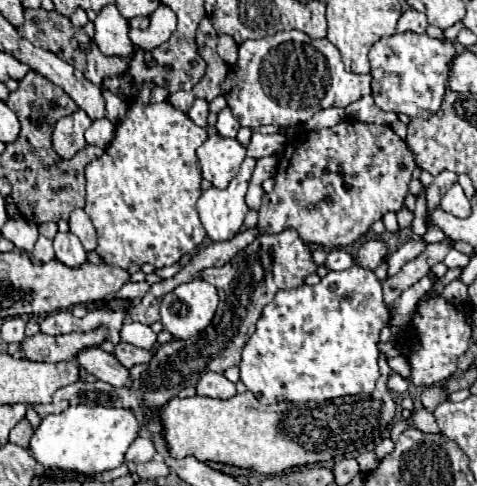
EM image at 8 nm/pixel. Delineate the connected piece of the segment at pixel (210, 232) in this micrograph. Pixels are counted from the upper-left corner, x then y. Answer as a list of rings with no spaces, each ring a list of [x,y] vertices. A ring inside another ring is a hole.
[[[246,156],[238,176],[228,184],[228,188],[218,190],[212,186],[206,192],[202,192],[202,196],[198,198],[196,208],[200,214],[200,222],[204,224],[206,236],[212,242],[230,240],[230,236],[238,234],[248,214],[244,196],[246,196],[254,166],[256,166],[256,160]]]

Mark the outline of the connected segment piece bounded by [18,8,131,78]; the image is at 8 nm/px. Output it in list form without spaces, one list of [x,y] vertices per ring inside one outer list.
[[[26,8],[24,18],[26,18],[24,24],[18,28],[18,34],[22,38],[30,40],[34,46],[40,46],[40,48],[46,48],[46,50],[54,52],[56,56],[60,56],[62,60],[66,60],[68,64],[78,68],[86,78],[119,76],[125,72],[128,63],[131,61],[128,57],[102,56],[102,52],[98,50],[94,40],[88,38],[84,28],[78,28],[78,26],[70,24],[70,20],[66,16],[60,16],[56,10],[46,12],[44,8],[36,8],[36,10]]]

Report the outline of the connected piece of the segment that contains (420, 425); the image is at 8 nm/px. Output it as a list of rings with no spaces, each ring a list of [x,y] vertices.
[[[418,406],[408,420],[402,420],[402,422],[398,422],[398,424],[392,428],[392,440],[396,442],[398,436],[400,436],[406,428],[418,428],[420,432],[426,432],[426,434],[428,434],[428,432],[430,432],[430,434],[440,432],[440,430],[438,430],[438,424],[436,424],[436,420],[434,420],[434,414],[428,412],[424,406]]]

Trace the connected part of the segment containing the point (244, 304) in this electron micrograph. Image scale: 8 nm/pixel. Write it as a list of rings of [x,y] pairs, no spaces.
[[[296,230],[258,236],[258,240],[248,244],[222,268],[206,268],[202,272],[202,278],[214,284],[220,296],[220,304],[214,314],[214,320],[202,334],[190,340],[172,340],[162,344],[154,352],[148,364],[140,364],[130,370],[132,388],[114,388],[102,380],[96,382],[78,380],[54,392],[50,404],[34,404],[36,414],[40,418],[46,418],[48,414],[58,414],[72,404],[130,408],[136,414],[140,412],[142,406],[164,406],[170,398],[178,396],[182,388],[196,386],[198,384],[196,378],[206,374],[208,370],[224,372],[230,366],[238,366],[242,348],[246,340],[252,336],[262,308],[274,298],[278,290],[290,290],[302,286],[304,278],[312,272],[316,272],[316,264],[312,262],[312,252],[300,240]]]

